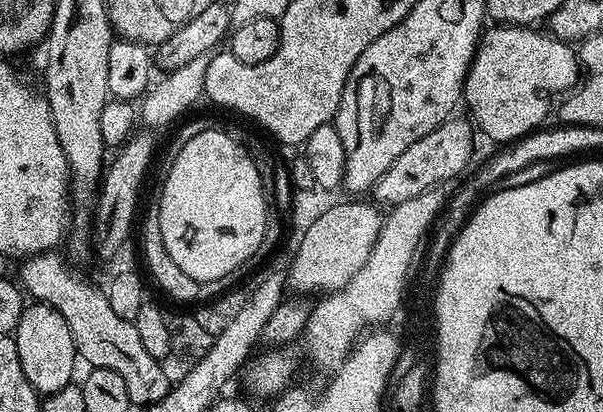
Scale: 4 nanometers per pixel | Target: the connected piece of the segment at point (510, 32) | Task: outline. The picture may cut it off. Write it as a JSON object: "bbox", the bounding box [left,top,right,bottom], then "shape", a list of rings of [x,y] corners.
{"bbox":[462,24,580,144],"shape":[[[494,24],[478,40],[478,50],[474,53],[470,71],[466,74],[466,83],[462,86],[462,97],[464,106],[470,109],[475,118],[473,121],[477,129],[481,133],[483,130],[494,144],[505,144],[539,129],[545,123],[542,121],[555,109],[556,100],[573,91],[579,81],[580,62],[571,43],[562,42],[549,32],[541,34],[534,26]]]}

